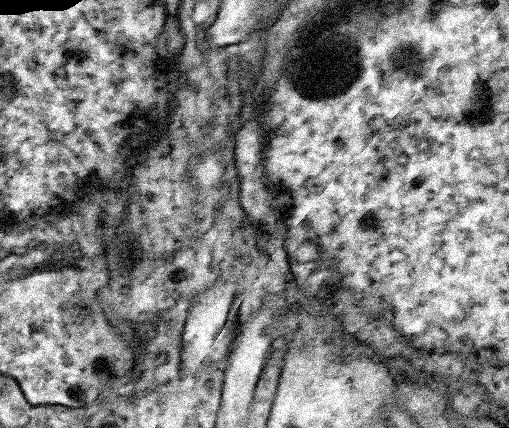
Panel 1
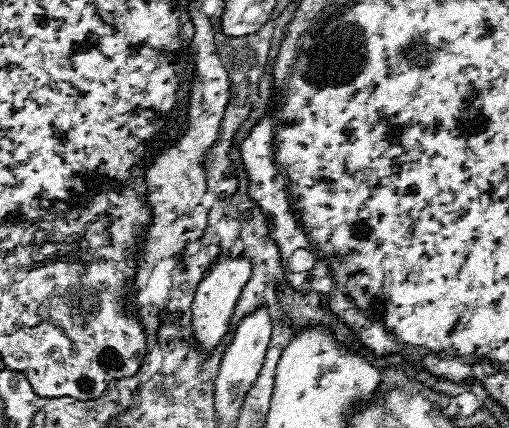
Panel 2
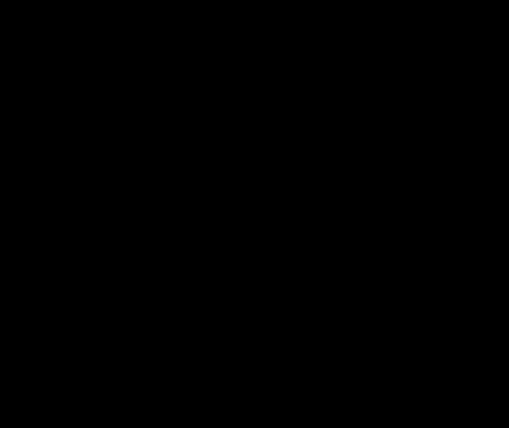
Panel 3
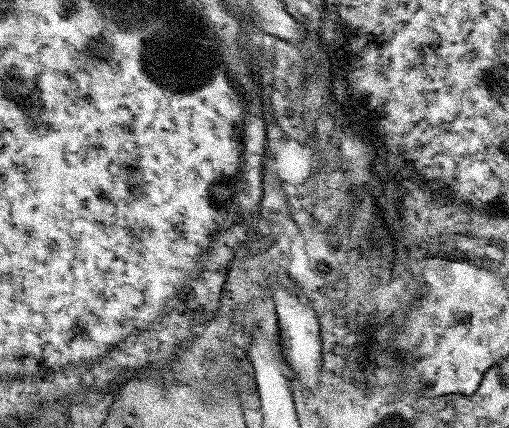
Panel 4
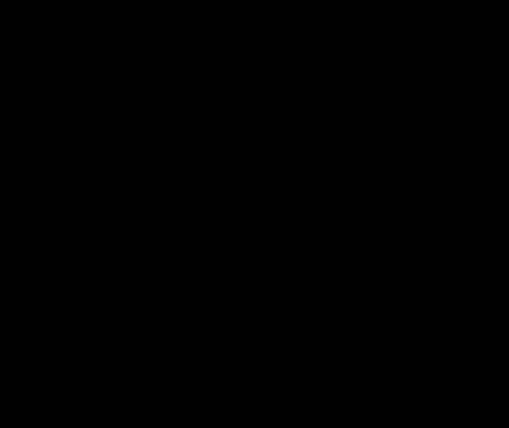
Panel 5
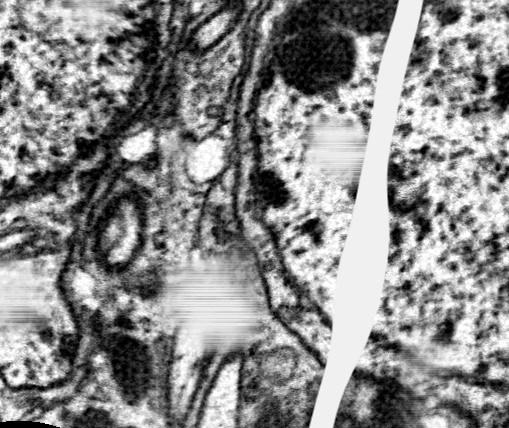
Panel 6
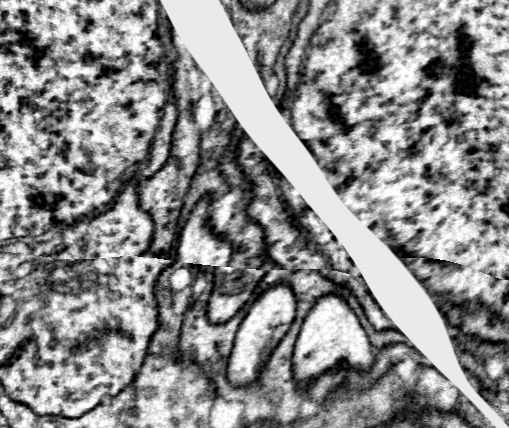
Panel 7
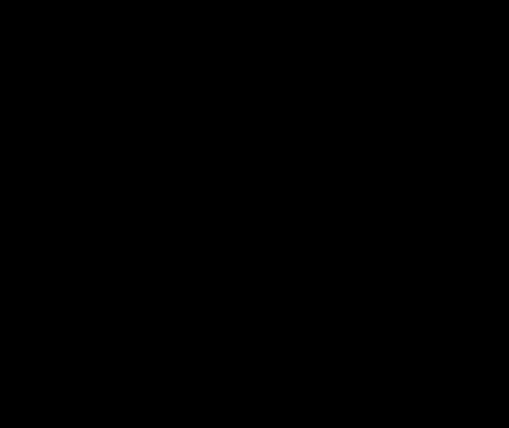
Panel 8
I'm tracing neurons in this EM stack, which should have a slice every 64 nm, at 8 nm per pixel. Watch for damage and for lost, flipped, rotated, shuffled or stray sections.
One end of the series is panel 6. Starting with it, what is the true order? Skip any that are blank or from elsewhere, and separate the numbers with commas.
6, 4, 1, 2, 7

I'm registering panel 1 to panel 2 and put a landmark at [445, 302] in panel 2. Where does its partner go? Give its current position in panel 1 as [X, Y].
[452, 293]

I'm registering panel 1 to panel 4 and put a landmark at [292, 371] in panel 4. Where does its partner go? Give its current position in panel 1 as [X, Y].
[223, 362]

